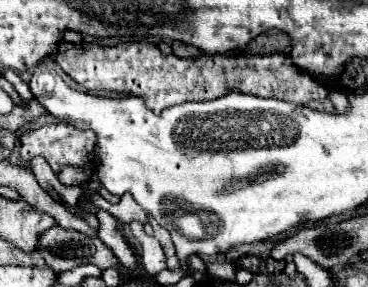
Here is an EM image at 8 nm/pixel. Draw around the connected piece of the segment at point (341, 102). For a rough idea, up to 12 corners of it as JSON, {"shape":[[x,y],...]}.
{"shape":[[329,91],[337,113],[347,111],[349,101],[341,91]]}

